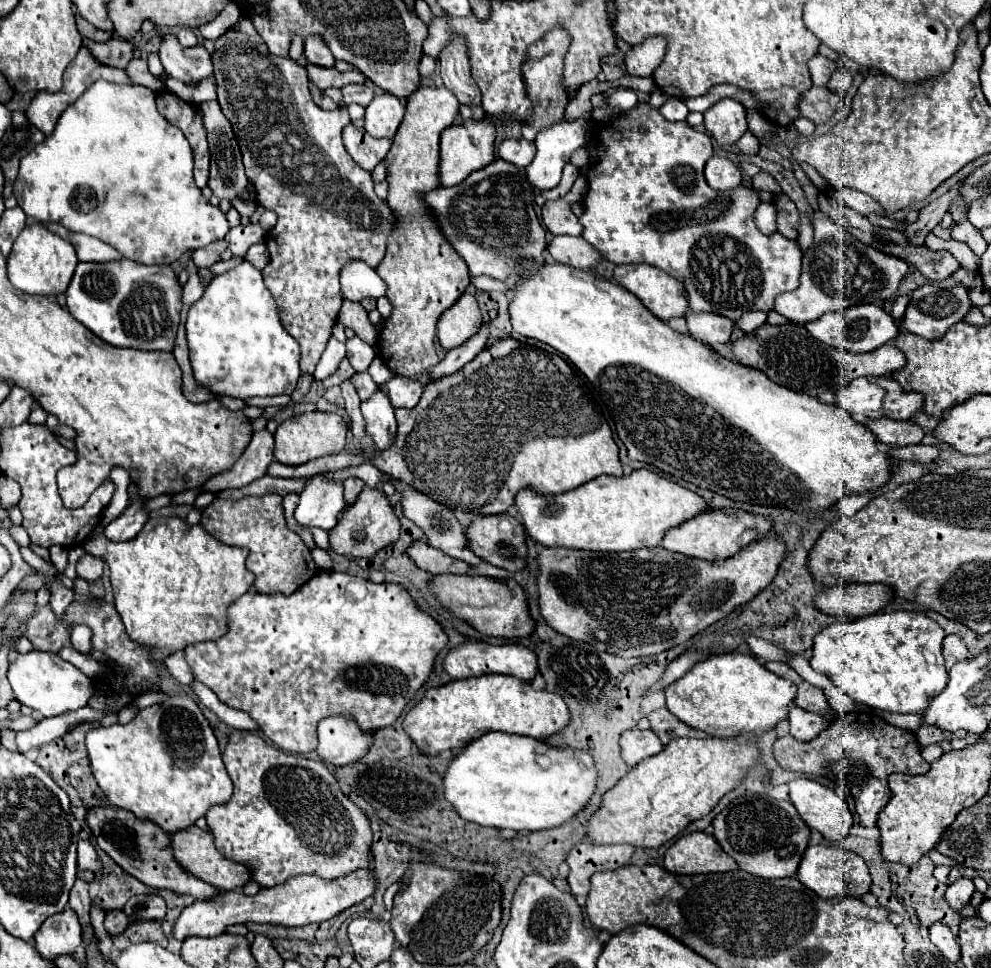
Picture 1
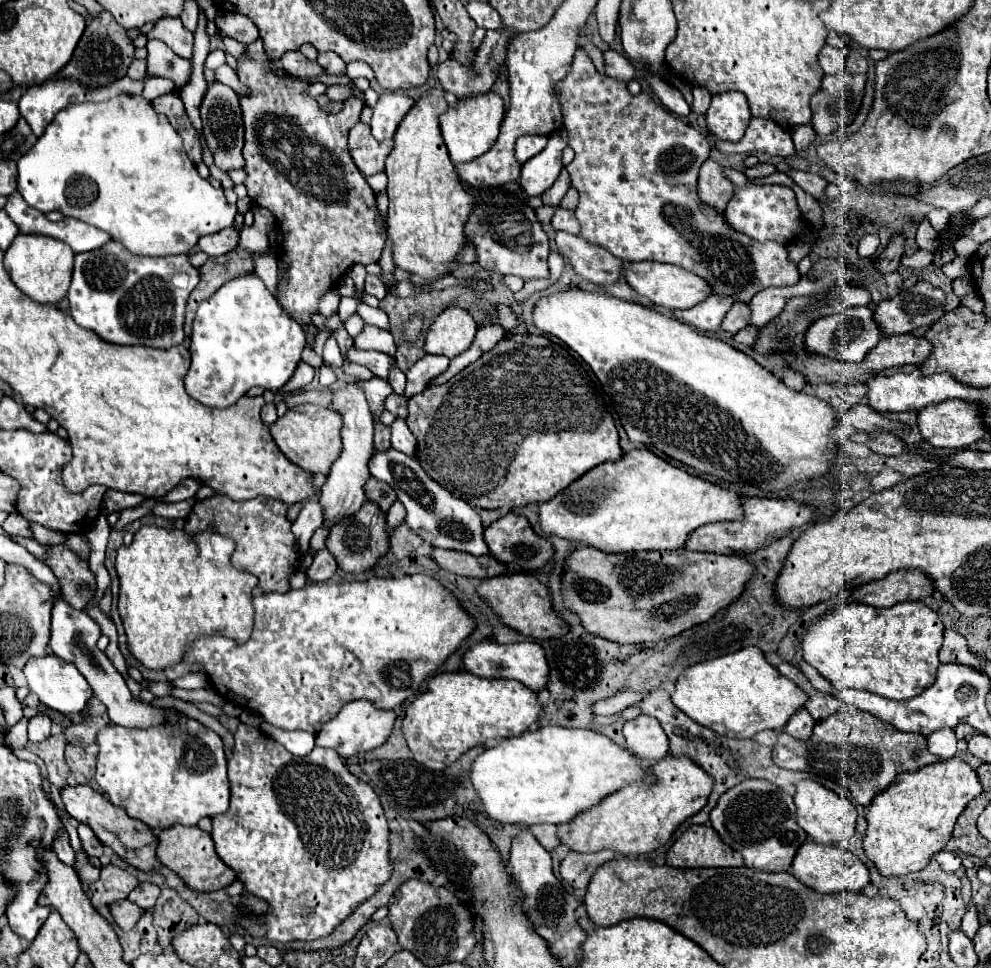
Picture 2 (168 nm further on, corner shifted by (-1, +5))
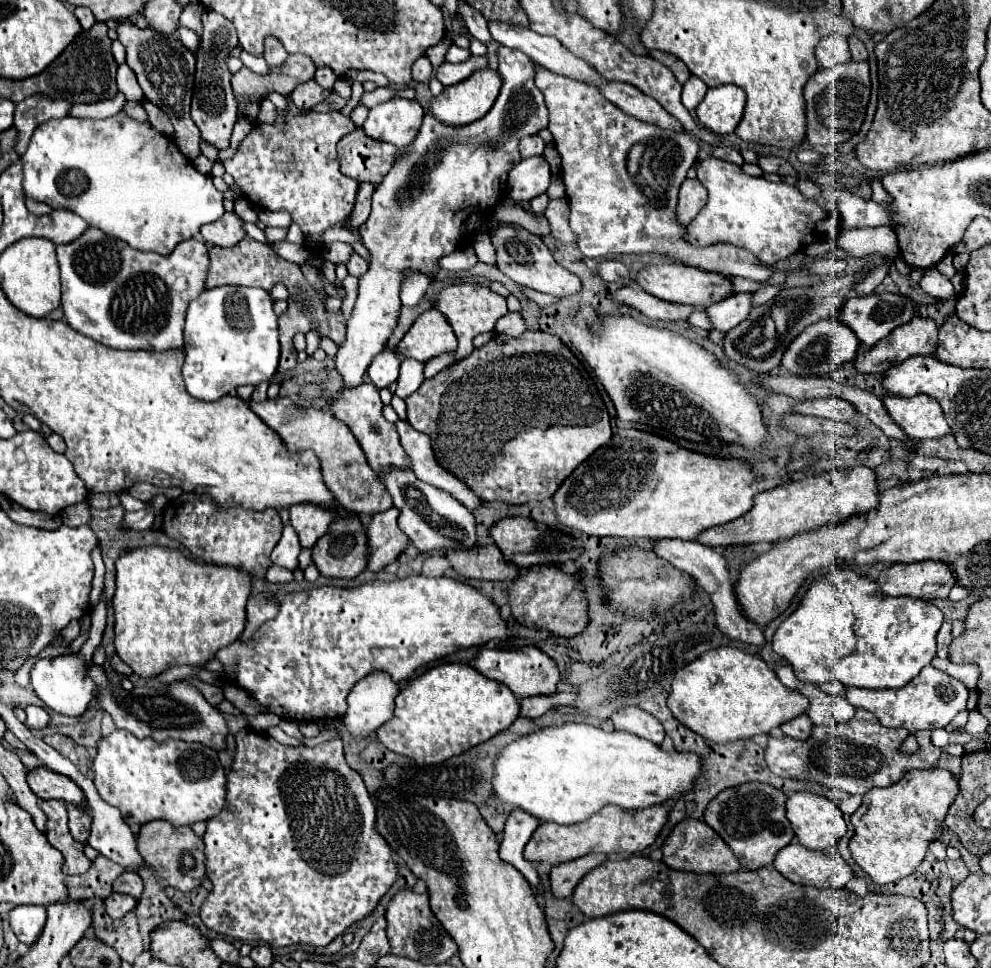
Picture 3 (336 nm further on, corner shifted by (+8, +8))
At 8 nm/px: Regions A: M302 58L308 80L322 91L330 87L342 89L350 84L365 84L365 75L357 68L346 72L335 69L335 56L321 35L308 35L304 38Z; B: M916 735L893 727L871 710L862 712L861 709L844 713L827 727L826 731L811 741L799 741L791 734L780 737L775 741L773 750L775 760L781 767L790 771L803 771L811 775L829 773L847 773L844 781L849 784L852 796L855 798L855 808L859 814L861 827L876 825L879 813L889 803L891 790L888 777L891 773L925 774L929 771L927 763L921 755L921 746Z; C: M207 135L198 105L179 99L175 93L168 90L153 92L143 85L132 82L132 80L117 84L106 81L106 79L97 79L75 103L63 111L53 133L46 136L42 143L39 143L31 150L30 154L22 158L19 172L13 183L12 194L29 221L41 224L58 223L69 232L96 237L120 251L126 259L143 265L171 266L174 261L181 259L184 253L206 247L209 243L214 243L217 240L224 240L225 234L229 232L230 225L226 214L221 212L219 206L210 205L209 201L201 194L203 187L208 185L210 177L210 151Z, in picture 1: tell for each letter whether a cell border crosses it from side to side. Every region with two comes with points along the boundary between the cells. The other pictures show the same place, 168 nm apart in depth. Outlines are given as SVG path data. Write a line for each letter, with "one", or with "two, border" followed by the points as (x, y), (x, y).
A: two, border (304, 63), (319, 65), (334, 66)
B: one
C: two, border (156, 92), (156, 108), (180, 130), (191, 149), (193, 155), (193, 180), (201, 189)

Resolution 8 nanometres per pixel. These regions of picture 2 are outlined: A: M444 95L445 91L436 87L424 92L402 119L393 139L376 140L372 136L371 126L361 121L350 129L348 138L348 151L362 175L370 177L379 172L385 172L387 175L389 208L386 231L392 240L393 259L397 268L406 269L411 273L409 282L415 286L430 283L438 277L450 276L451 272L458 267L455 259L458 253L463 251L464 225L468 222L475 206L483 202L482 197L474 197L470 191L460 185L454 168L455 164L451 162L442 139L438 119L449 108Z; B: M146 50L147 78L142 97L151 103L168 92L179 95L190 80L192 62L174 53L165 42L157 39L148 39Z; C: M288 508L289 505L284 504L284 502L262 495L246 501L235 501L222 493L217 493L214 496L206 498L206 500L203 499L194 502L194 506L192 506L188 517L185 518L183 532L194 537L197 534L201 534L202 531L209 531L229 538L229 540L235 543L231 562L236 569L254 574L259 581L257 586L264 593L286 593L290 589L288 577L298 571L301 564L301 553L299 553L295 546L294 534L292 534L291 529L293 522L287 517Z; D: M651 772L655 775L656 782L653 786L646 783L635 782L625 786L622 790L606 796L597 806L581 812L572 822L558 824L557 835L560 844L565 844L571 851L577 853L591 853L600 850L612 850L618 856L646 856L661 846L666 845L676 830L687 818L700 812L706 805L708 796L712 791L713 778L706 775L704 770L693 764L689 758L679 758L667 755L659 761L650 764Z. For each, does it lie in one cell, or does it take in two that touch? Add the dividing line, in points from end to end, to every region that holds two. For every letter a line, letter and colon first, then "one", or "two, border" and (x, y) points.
A: two, border (393, 139), (393, 148), (387, 155), (384, 163), (385, 171)
B: two, border (147, 77), (167, 78), (173, 83), (173, 90)
C: one
D: one

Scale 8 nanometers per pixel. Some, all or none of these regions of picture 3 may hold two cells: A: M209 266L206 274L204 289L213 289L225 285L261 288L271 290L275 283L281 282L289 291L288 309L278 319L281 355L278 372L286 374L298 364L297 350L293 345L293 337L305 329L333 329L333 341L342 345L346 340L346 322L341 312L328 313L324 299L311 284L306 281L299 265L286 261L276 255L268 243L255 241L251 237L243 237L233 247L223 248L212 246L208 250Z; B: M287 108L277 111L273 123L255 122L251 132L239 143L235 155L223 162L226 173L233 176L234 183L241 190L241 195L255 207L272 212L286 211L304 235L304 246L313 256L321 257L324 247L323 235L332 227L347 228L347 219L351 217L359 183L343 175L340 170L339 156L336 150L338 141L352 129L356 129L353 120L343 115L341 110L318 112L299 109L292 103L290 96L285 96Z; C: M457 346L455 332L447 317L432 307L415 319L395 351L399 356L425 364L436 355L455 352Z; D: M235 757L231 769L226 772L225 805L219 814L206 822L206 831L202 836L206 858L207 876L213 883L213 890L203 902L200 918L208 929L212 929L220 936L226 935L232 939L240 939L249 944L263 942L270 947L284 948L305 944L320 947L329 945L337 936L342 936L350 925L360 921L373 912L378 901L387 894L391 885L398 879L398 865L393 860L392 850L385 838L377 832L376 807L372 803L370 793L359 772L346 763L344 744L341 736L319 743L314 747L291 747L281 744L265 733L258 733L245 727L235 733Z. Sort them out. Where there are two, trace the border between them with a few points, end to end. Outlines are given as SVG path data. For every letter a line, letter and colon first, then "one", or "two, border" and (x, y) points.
A: one
B: one
C: one
D: one

